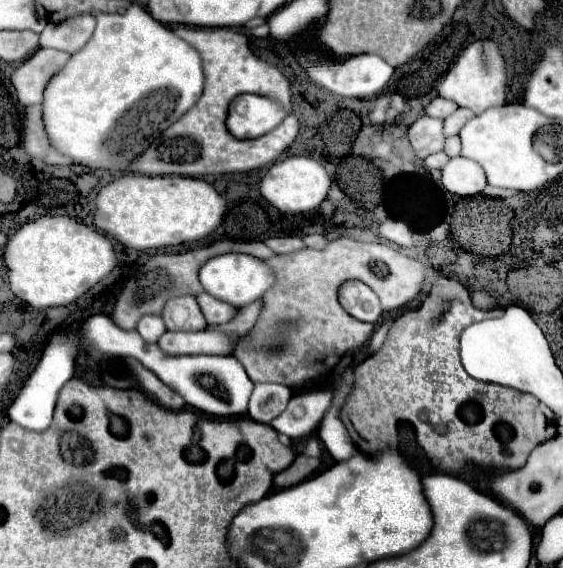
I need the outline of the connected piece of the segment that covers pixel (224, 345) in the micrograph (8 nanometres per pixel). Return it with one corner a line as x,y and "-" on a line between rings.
217,330
201,332
165,332
159,342
165,354
233,354
233,344
229,338

